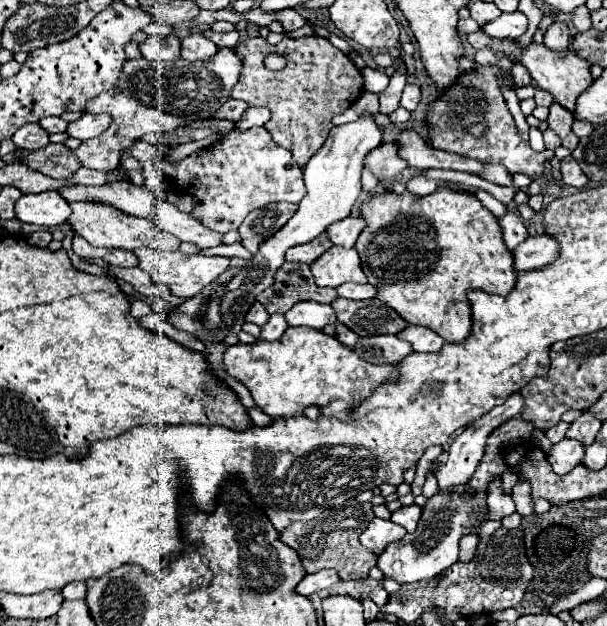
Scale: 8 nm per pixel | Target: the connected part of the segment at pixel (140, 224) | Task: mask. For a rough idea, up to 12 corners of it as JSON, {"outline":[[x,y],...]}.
{"outline":[[69,202],[91,246],[177,250],[151,220],[99,202]]}

